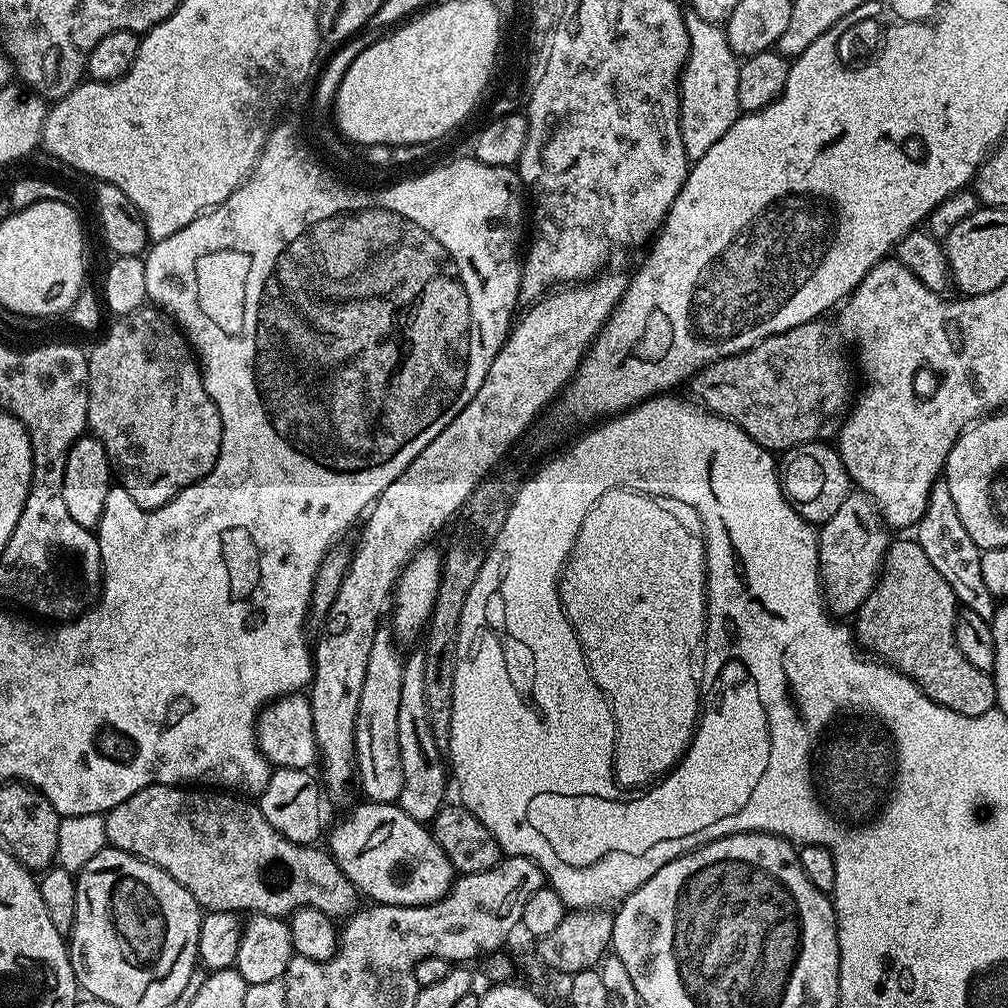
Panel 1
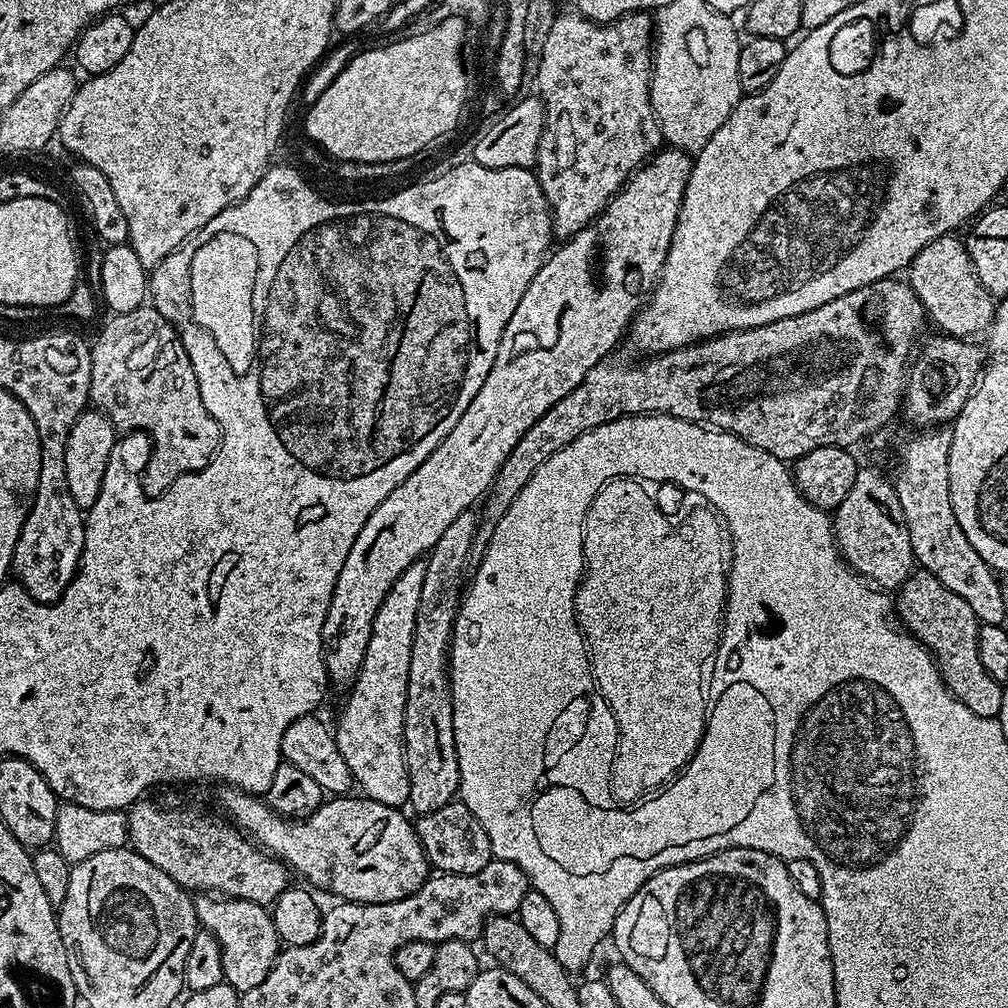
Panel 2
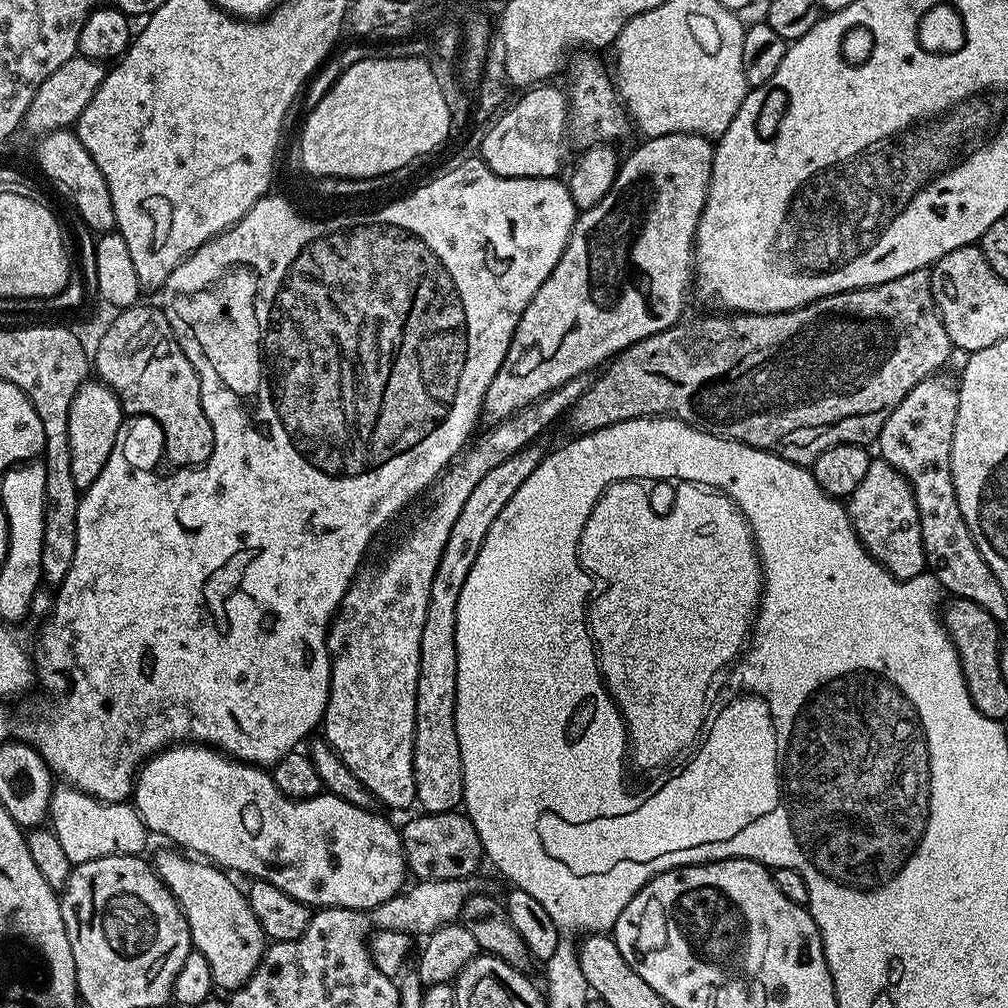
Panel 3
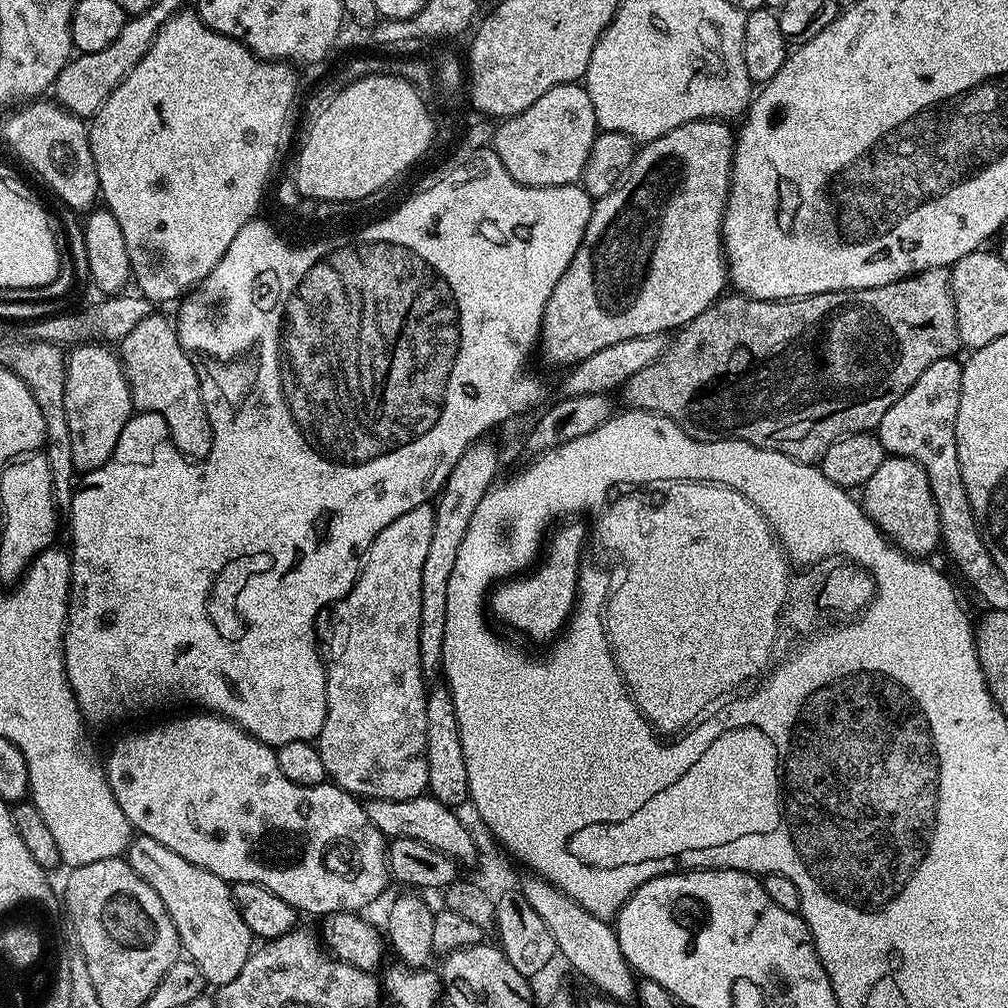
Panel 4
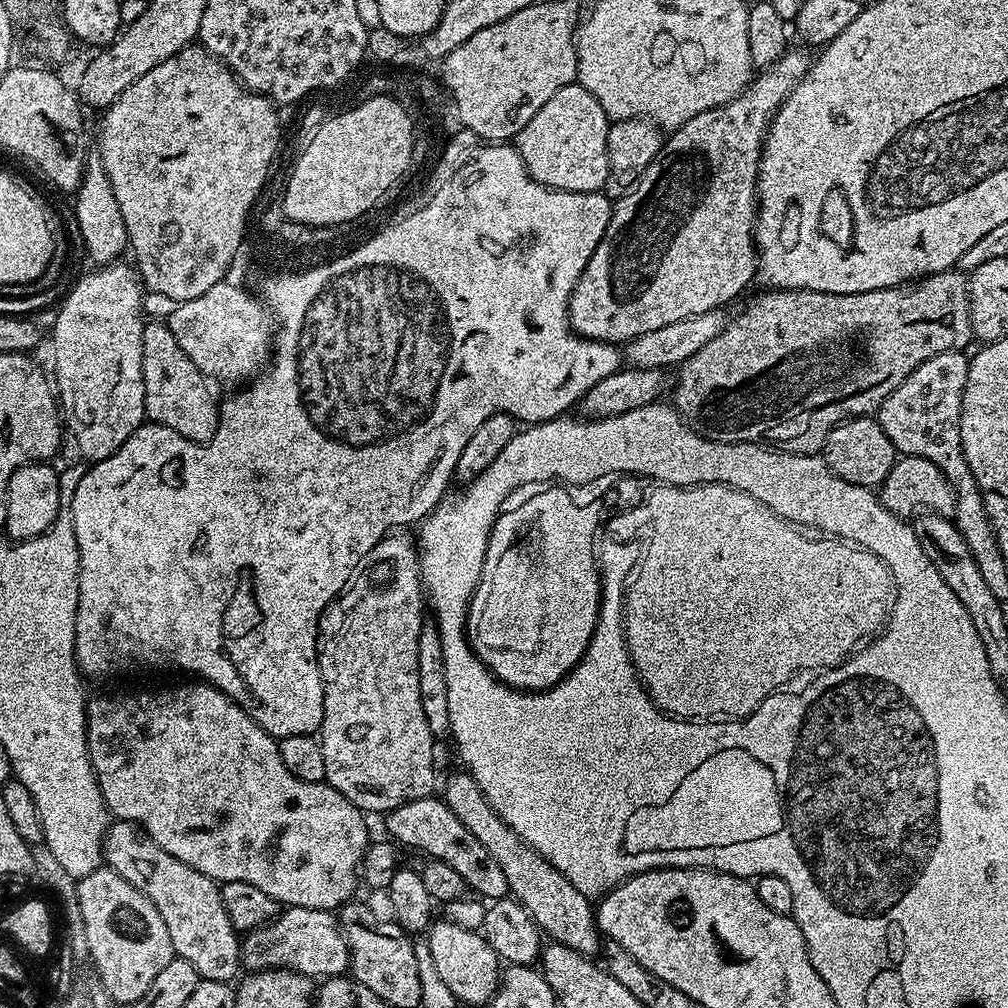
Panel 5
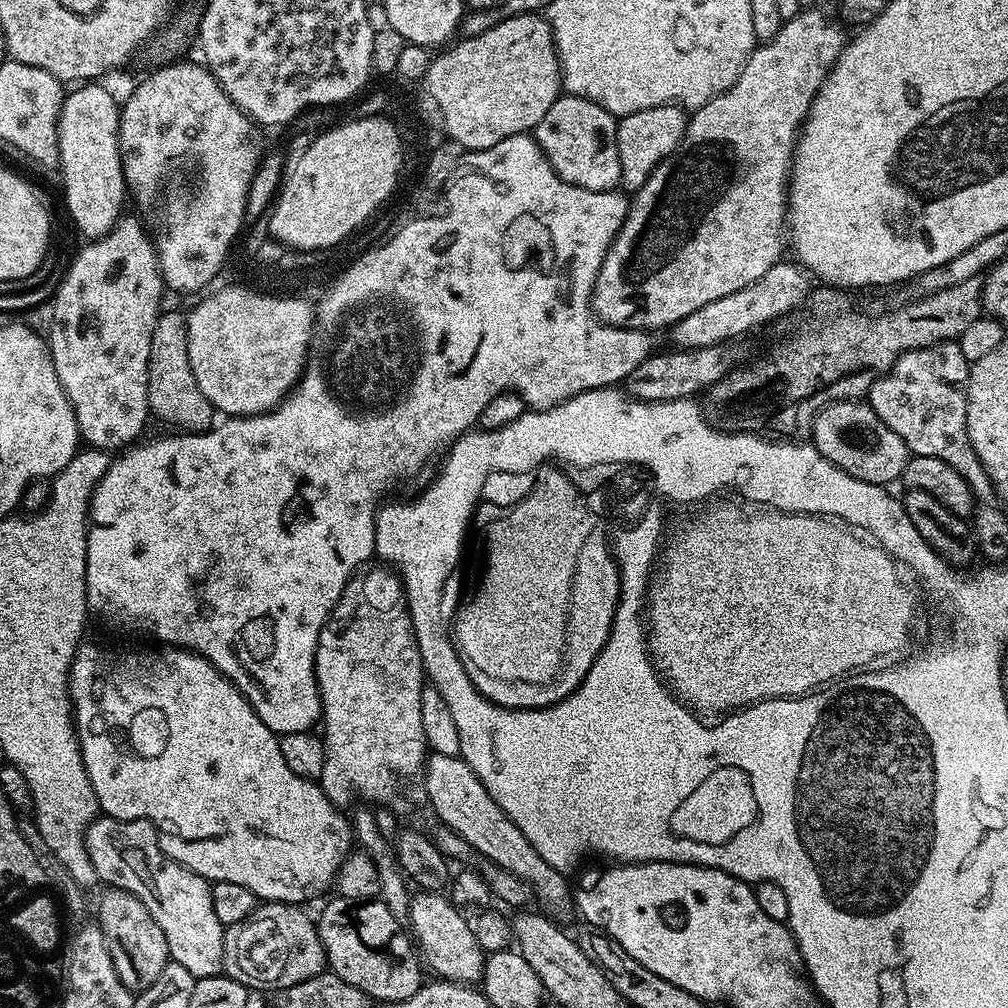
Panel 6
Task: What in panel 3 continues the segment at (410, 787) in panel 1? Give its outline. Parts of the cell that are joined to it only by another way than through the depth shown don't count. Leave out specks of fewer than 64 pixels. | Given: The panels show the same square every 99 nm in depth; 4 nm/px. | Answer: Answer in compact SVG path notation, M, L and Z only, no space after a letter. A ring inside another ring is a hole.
M543 443L527 444L518 454L510 454L506 462L494 466L478 486L474 486L470 498L466 498L466 506L462 506L462 514L450 529L450 538L446 538L446 550L442 550L442 558L438 562L438 570L434 570L434 582L430 582L430 606L426 606L426 623L422 625L422 646L418 662L418 694L416 695L416 725L414 726L414 782L416 783L416 804L425 813L455 812L464 802L464 775L462 774L462 754L458 746L458 730L456 729L456 675L458 674L458 658L456 657L456 619L458 618L458 594L462 594L462 586L466 583L466 574L470 574L470 566L474 566L474 558L478 558L478 550L482 550L482 542L486 542L486 534L490 526L494 526L494 518L502 514L502 506L514 498L518 486L534 474L534 470L543 462L546 448Z

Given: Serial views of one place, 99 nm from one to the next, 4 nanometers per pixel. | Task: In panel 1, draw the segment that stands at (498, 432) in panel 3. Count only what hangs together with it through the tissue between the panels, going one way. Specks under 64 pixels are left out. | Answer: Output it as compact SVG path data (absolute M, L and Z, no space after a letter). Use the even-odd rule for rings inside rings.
M381 626L376 631L374 647L370 650L370 662L366 662L366 682L362 682L362 698L358 698L356 719L356 771L358 788L365 792L374 804L395 804L402 794L402 754L398 746L398 702L402 698L402 674L404 660L398 649L391 627Z

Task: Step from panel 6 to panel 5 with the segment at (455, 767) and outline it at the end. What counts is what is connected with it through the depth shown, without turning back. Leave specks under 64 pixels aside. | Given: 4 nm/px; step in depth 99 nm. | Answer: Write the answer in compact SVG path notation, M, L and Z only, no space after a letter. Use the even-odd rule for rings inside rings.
M459 770L448 781L443 781L442 799L448 804L459 818L480 842L486 846L486 850L490 850L492 857L498 862L498 866L502 866L502 874L506 874L508 879L508 887L514 893L515 899L524 905L524 909L530 913L540 925L545 933L552 935L551 939L558 944L565 944L567 948L572 948L575 952L581 952L583 956L592 958L597 954L600 948L600 938L602 932L598 927L596 917L594 915L594 904L587 900L585 893L581 889L575 888L561 874L555 866L550 862L546 862L546 858L542 858L542 854L538 854L538 850L531 848L522 837L495 810L490 806L490 802L482 794L482 790L478 786L478 782L467 771Z

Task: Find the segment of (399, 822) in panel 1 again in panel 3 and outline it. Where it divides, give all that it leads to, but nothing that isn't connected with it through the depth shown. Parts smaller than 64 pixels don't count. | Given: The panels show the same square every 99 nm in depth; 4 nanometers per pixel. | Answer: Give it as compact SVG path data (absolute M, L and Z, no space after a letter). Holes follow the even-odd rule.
M181 742L144 761L134 777L134 807L149 833L156 835L157 832L168 839L165 841L229 873L249 872L249 877L270 882L278 886L278 890L286 890L290 898L298 898L298 902L317 909L371 910L399 896L405 887L406 865L400 828L379 816L379 811L359 808L329 794L309 800L291 800L278 790L271 771L233 760L211 746Z

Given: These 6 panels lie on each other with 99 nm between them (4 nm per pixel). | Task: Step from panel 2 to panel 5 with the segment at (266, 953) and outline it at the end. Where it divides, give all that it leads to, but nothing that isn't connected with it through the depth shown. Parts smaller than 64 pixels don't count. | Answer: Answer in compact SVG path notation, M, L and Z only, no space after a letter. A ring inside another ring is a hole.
M117 819L109 827L102 860L158 906L158 914L162 914L162 922L166 922L166 930L170 930L173 953L190 962L201 978L231 981L232 975L241 971L242 940L222 904L217 881L162 850L151 834L132 820Z

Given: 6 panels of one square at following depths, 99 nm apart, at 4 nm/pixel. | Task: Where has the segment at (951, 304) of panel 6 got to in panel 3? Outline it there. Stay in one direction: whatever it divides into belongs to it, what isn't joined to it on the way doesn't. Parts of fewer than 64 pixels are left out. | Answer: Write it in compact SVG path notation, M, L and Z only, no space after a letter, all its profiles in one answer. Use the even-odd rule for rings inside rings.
M922 268L910 274L902 274L902 278L882 282L878 286L855 288L849 292L824 296L820 300L789 312L767 312L766 314L733 312L712 315L716 316L700 316L697 320L681 319L679 324L670 326L650 338L642 338L642 342L630 346L615 357L599 373L601 376L589 383L586 394L582 394L582 398L578 398L578 402L574 402L574 406L566 413L566 421L568 420L569 426L573 428L573 433L594 432L614 423L640 417L672 417L711 435L737 440L751 448L760 448L764 452L775 452L783 460L789 460L801 466L811 466L827 448L833 448L839 444L868 446L871 445L871 440L872 443L879 441L882 426L886 426L886 418L894 414L898 402L902 402L902 398L906 398L906 394L910 394L910 390L914 390L914 386L918 386L918 382L922 382L924 377L939 373L943 369L940 367L954 355L950 334L946 334L946 326L938 314L932 297L931 275Z

